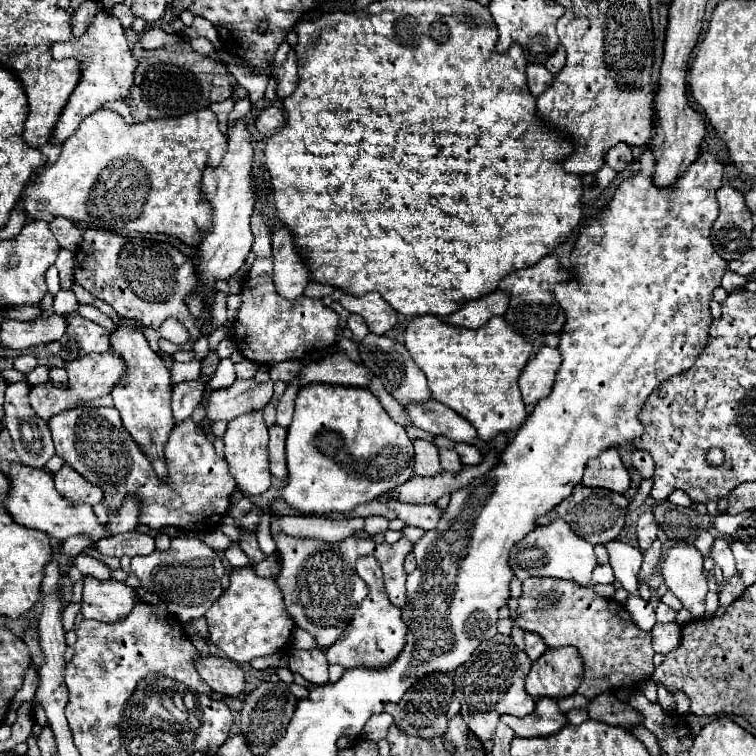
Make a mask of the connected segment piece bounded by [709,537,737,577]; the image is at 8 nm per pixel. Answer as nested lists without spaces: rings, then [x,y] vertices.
[[[717,537],[715,543],[713,543],[713,547],[711,547],[709,557],[721,567],[723,577],[731,577],[731,575],[737,573],[737,569],[735,569],[735,559],[733,559],[733,553],[731,553],[731,549],[729,549],[729,541],[727,541],[727,539]]]

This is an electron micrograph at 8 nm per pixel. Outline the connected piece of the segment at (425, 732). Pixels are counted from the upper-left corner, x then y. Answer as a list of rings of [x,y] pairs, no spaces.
[[[429,675],[425,679],[421,679],[415,687],[411,687],[401,703],[393,703],[387,705],[385,711],[393,715],[397,727],[405,733],[405,735],[413,735],[413,737],[421,737],[421,739],[431,739],[431,737],[443,737],[447,731],[447,709],[449,703],[453,699],[453,679],[449,675]]]

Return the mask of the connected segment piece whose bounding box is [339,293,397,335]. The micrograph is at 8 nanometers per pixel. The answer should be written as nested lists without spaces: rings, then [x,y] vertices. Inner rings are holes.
[[[365,293],[363,297],[343,295],[339,303],[347,311],[361,315],[369,331],[375,335],[385,335],[397,323],[397,311],[393,311],[393,307],[389,307],[389,303],[385,303],[379,293]]]

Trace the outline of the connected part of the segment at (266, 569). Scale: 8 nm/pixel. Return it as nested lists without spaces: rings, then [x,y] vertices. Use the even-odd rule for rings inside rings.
[[[269,555],[269,557],[265,557],[261,563],[257,563],[253,569],[255,569],[255,573],[257,573],[259,577],[277,577],[279,557],[277,557],[277,555]]]

